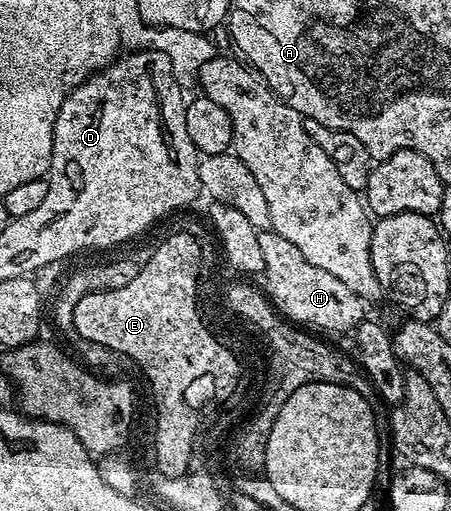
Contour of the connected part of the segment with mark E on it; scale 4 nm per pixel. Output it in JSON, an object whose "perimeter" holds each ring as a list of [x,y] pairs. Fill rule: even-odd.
{"perimeter":[[[171,235],[168,239],[163,239],[155,247],[155,252],[143,259],[137,277],[124,285],[121,289],[109,289],[105,292],[89,293],[81,301],[77,302],[76,308],[73,309],[73,325],[75,326],[75,334],[79,339],[88,339],[96,348],[105,345],[119,346],[122,351],[132,351],[135,359],[143,362],[142,378],[147,378],[151,382],[151,391],[155,394],[155,407],[159,410],[159,416],[153,421],[153,431],[163,431],[163,435],[153,435],[153,447],[163,447],[163,451],[167,451],[167,455],[153,455],[154,470],[159,471],[167,478],[179,478],[186,471],[191,469],[188,464],[189,452],[191,452],[191,431],[193,430],[193,409],[198,409],[201,401],[206,401],[213,394],[225,393],[225,389],[233,382],[233,365],[231,358],[225,357],[222,349],[217,349],[215,343],[210,343],[207,330],[199,327],[199,319],[197,313],[191,308],[191,291],[193,289],[193,265],[195,264],[195,252],[205,249],[202,242],[195,242],[191,235]]]}

